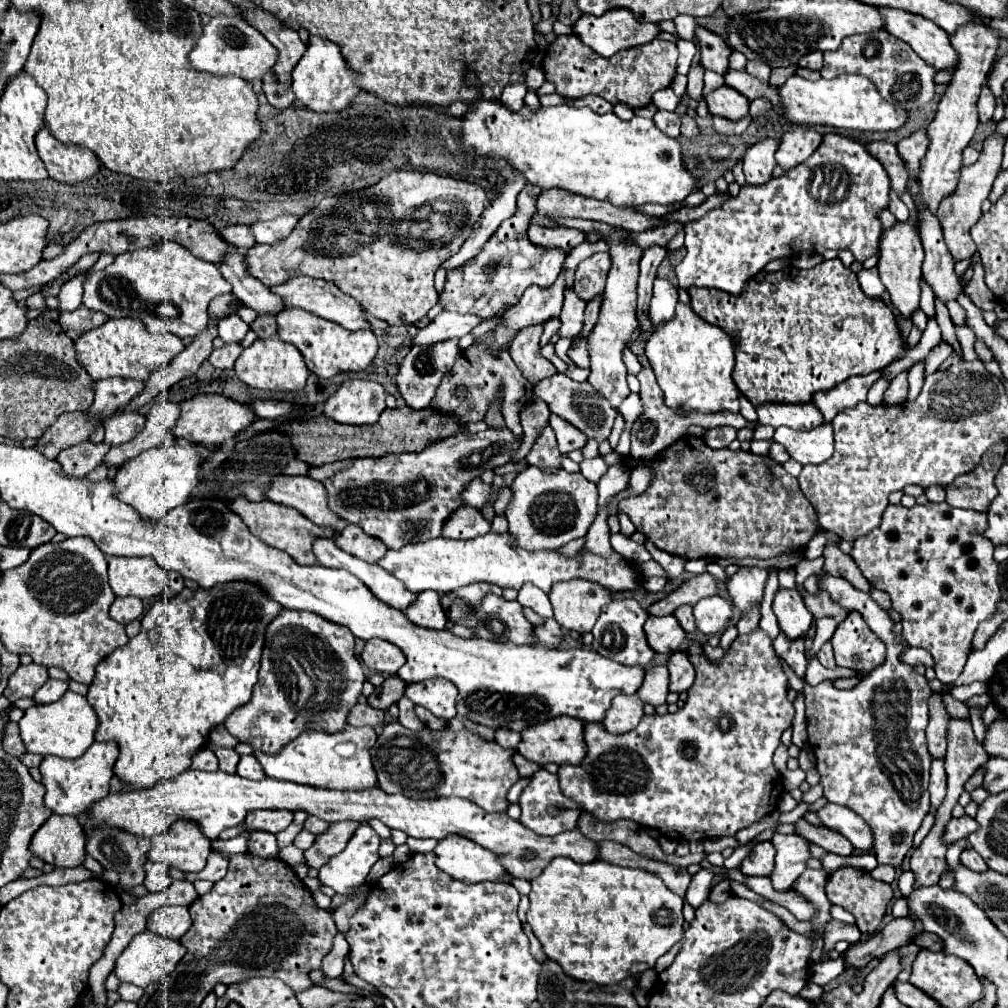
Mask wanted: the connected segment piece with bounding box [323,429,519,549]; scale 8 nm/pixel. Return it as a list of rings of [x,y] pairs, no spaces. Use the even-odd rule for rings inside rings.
[[[487,429],[475,435],[455,433],[429,443],[419,453],[361,457],[323,481],[329,495],[329,509],[349,525],[353,523],[367,535],[383,541],[387,549],[425,543],[441,537],[445,519],[463,505],[461,491],[487,467],[495,469],[507,463],[517,449],[519,439],[513,439],[511,431]]]

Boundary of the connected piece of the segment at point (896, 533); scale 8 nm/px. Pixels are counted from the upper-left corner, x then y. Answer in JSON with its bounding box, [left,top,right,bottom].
[849,503,999,683]

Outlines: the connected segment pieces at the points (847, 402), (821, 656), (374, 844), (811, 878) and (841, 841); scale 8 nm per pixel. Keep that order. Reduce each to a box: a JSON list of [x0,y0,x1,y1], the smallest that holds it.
[[813,371,881,423],[817,641,835,669],[319,823,379,895],[793,869,831,933],[797,819,853,857]]

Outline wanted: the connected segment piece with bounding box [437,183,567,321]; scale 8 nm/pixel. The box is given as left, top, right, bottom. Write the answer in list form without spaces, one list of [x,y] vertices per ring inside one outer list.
[[[527,183],[517,197],[517,213],[501,223],[501,227],[491,235],[485,247],[473,259],[469,259],[469,263],[447,271],[447,281],[437,301],[445,311],[457,311],[461,315],[471,313],[477,315],[481,321],[487,321],[501,315],[505,307],[515,305],[527,287],[551,287],[555,283],[567,253],[563,249],[537,247],[527,237],[529,219],[537,211],[535,203],[541,193],[541,187]]]

